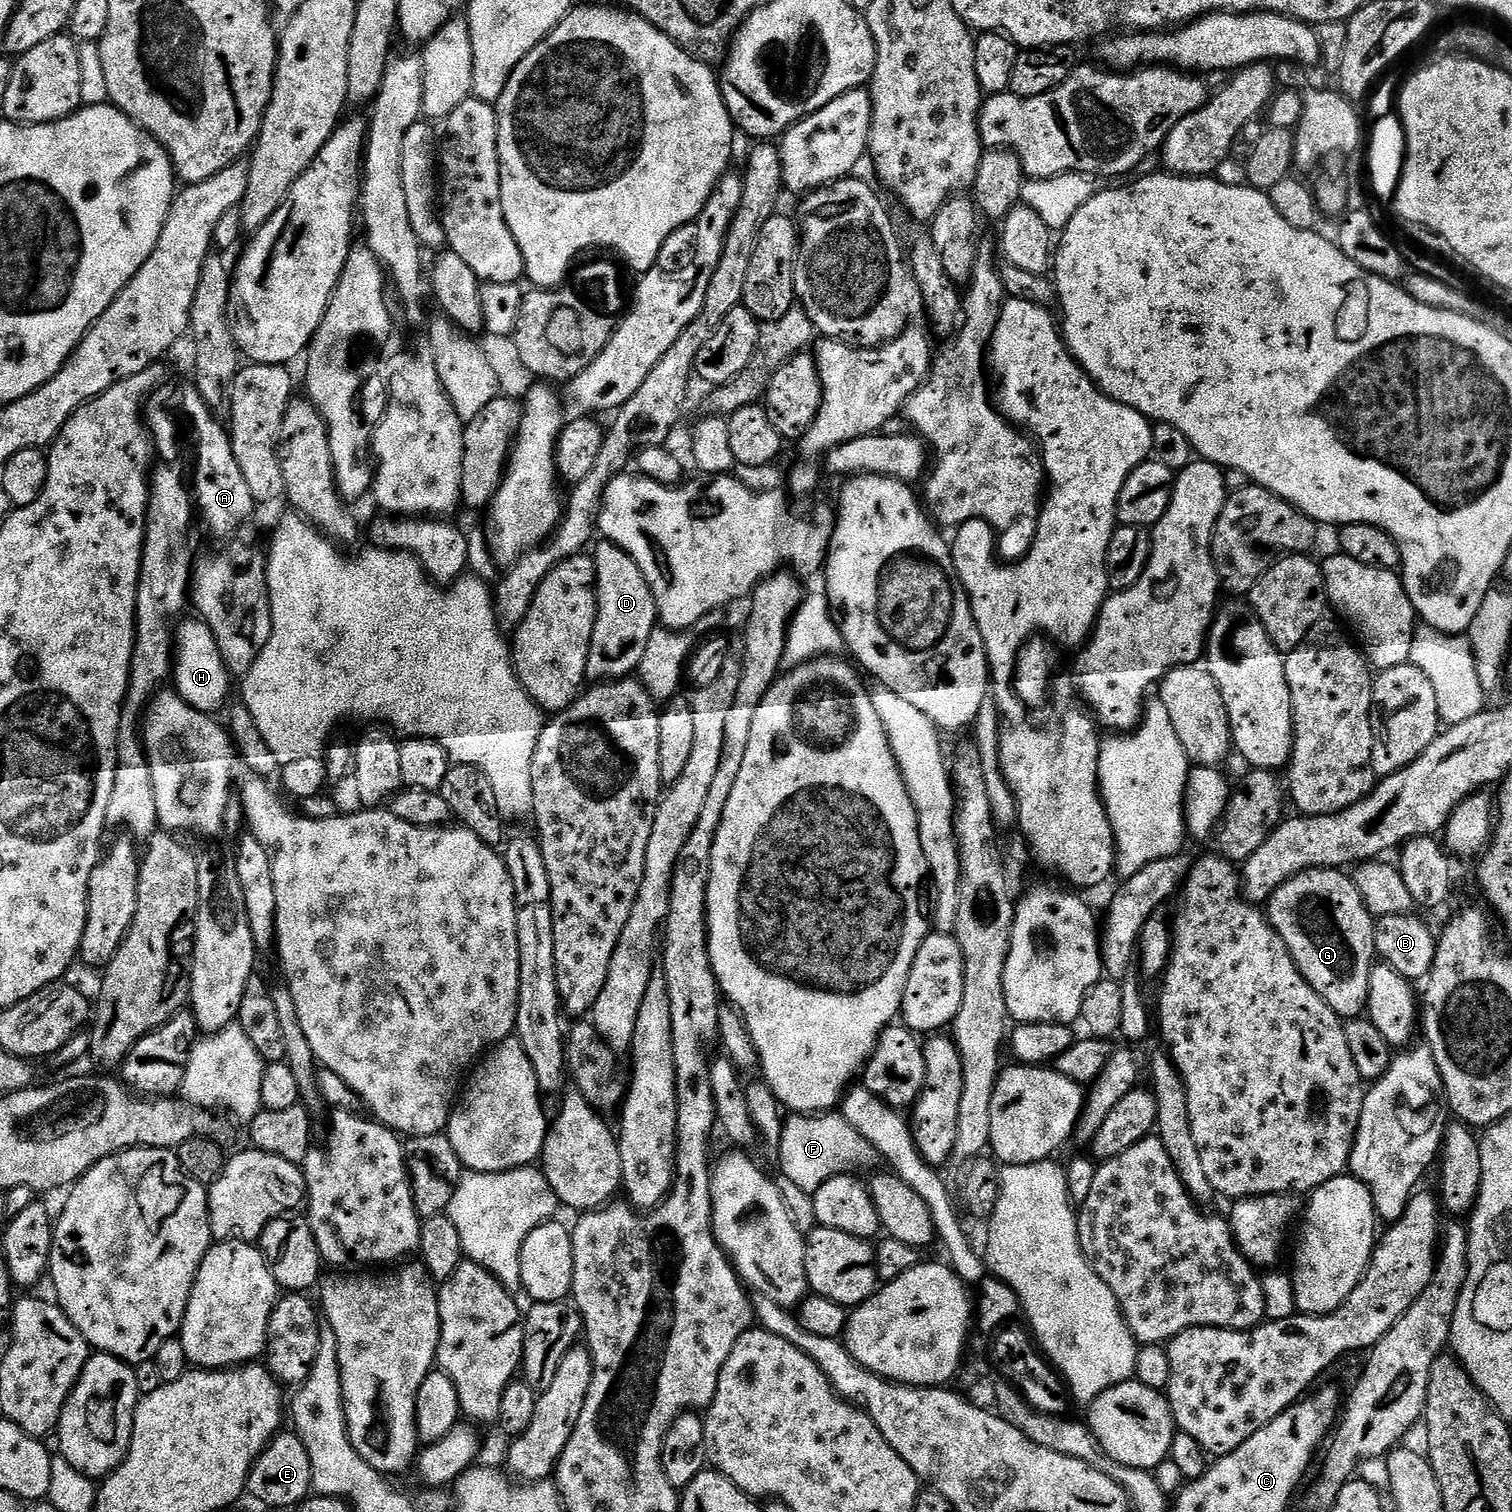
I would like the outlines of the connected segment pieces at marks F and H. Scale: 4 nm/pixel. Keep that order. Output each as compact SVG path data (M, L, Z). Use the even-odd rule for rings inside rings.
M836 1110L825 1114L792 1114L780 1131L780 1172L800 1192L811 1194L832 1177L845 1175L854 1167L881 1163L877 1150Z
M181 619L174 628L174 690L199 712L216 714L228 700L234 677L218 650L218 642L214 642L214 634L203 620L191 619Z

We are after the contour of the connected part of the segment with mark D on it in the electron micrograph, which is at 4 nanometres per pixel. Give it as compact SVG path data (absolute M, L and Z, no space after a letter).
M600 542L595 545L596 561L596 621L590 638L590 658L586 674L592 682L607 682L628 678L639 669L646 642L658 627L654 594L638 570L638 562L616 544Z

